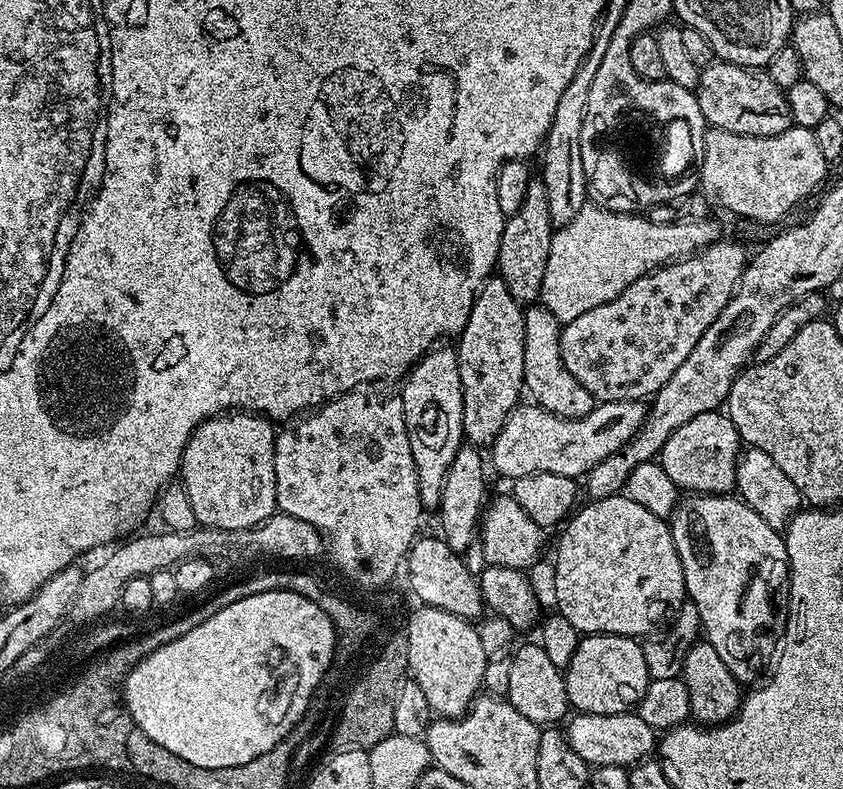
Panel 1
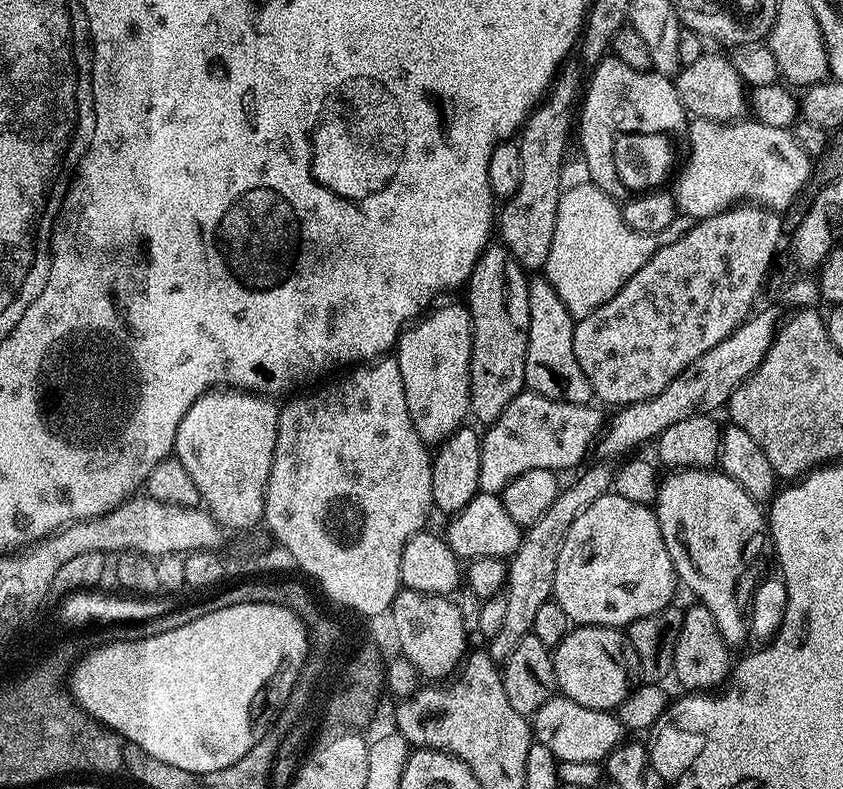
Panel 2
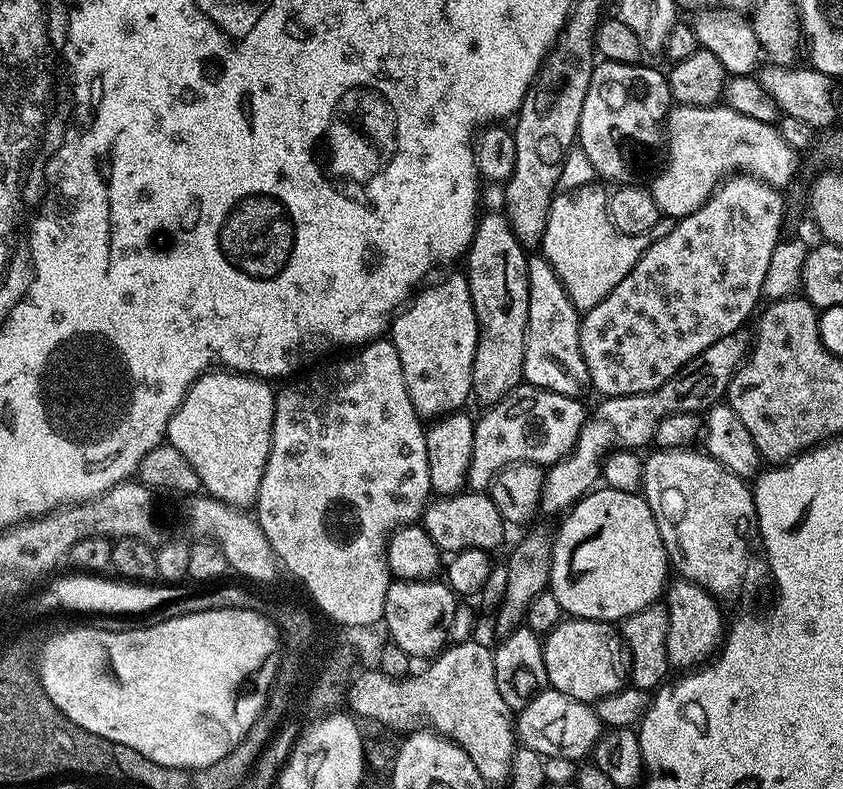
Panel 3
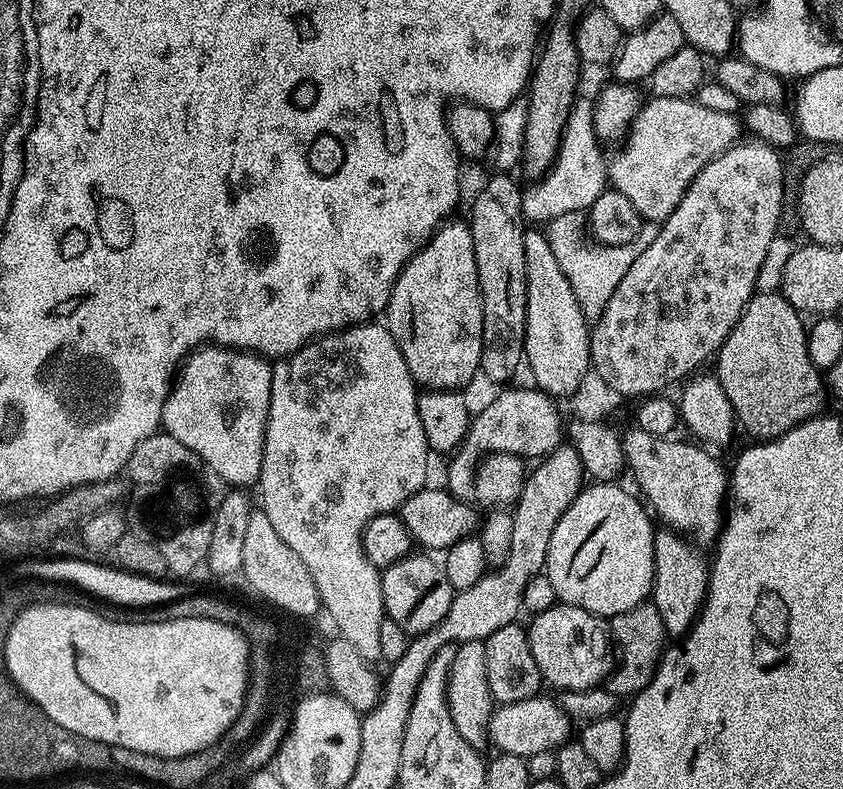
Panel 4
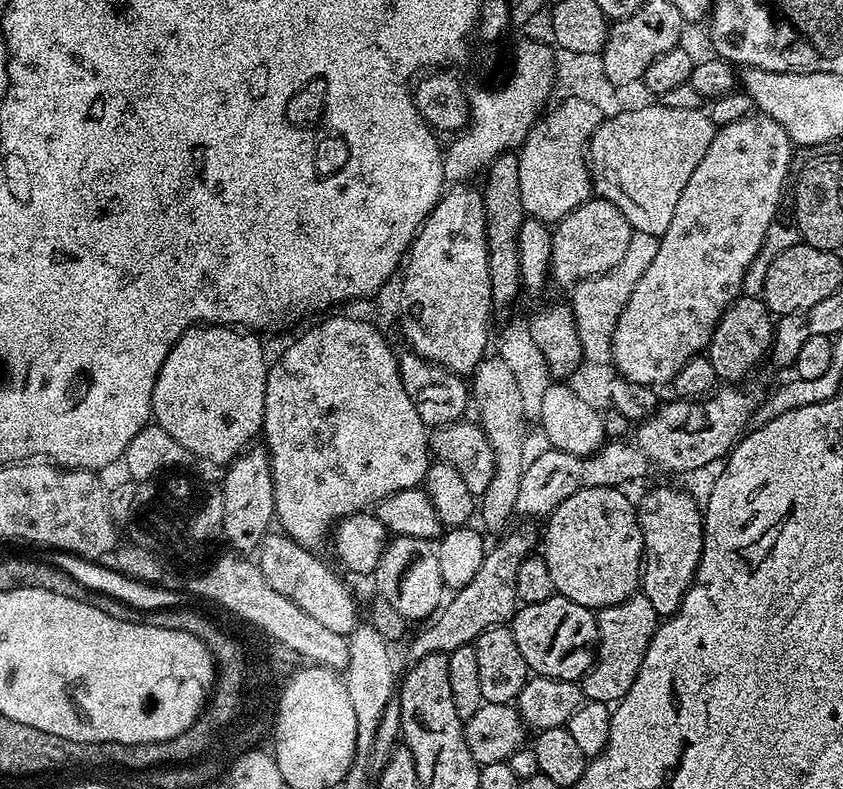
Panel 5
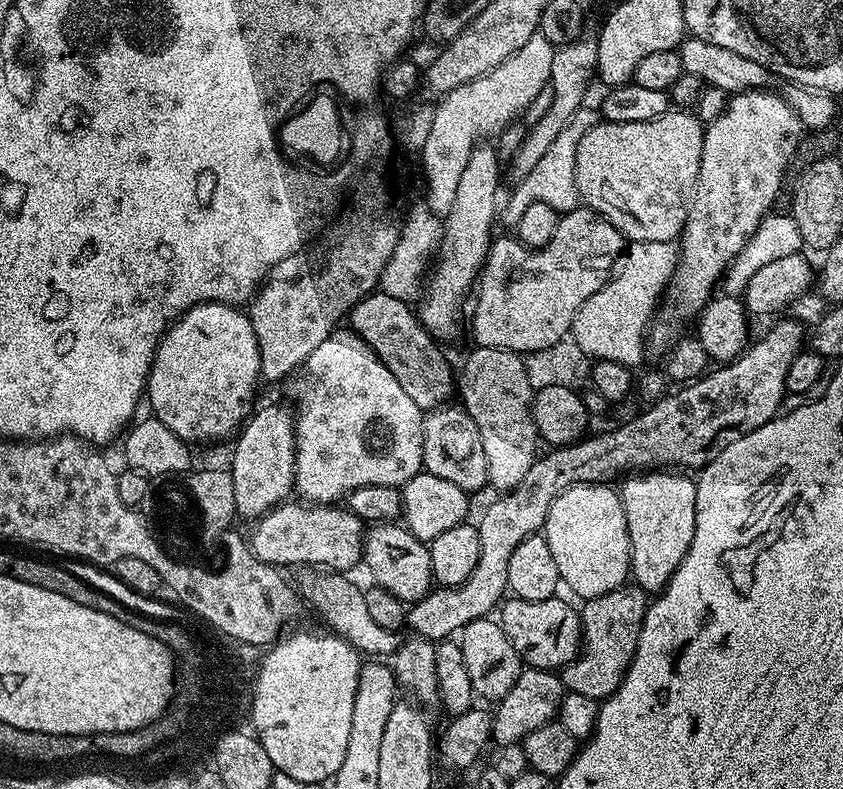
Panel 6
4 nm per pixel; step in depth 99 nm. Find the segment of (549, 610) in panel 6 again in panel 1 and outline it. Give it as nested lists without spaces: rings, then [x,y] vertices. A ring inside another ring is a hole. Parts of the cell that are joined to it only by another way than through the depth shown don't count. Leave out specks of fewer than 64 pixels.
[[[581,635],[574,656],[563,669],[569,705],[577,713],[622,714],[633,711],[649,682],[646,658],[639,639],[631,636]]]

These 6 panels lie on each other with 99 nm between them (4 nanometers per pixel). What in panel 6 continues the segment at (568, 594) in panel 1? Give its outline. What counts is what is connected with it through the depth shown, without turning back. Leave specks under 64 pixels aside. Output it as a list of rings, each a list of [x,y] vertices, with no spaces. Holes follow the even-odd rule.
[[[575,484],[560,492],[548,508],[548,517],[542,529],[544,540],[554,554],[563,587],[584,600],[610,594],[610,590],[625,587],[630,576],[630,534],[626,530],[626,514],[622,510],[620,493],[608,484]]]

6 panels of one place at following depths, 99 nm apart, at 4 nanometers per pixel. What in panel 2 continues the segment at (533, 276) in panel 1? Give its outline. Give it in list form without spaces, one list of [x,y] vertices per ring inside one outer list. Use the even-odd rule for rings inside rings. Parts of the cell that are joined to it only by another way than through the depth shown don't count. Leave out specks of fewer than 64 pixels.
[[[572,63],[561,64],[544,99],[524,121],[518,136],[522,154],[522,182],[516,193],[503,201],[501,208],[504,209],[498,212],[499,239],[528,274],[536,274],[543,269],[546,258],[550,258],[550,242],[554,242],[554,226],[558,222],[558,202],[562,191],[560,171],[564,168],[564,151],[568,148],[568,135],[574,132],[574,113],[582,92],[581,65]]]

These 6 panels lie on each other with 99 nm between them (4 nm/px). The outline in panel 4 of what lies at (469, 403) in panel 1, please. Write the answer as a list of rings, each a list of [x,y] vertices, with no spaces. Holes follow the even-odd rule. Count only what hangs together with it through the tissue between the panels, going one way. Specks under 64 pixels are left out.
[[[498,172],[477,194],[468,217],[469,228],[474,238],[475,261],[478,265],[478,286],[484,311],[482,330],[482,358],[480,372],[492,380],[511,381],[524,358],[524,335],[526,334],[526,262],[525,240],[526,219],[522,213],[521,185],[517,185],[509,173]]]

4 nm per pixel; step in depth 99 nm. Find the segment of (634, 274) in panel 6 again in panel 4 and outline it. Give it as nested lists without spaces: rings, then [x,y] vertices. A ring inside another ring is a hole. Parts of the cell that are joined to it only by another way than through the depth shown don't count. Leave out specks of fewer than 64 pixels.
[[[583,211],[562,214],[546,224],[546,235],[550,242],[550,250],[554,250],[554,258],[558,258],[558,266],[562,266],[562,274],[566,274],[566,282],[570,282],[570,290],[574,290],[574,298],[578,298],[578,306],[589,322],[594,322],[606,310],[606,302],[610,302],[610,294],[618,290],[618,282],[626,278],[626,270],[654,242],[660,232],[660,224],[644,222],[640,225],[640,233],[635,240],[625,244],[598,244],[586,231],[586,216]]]

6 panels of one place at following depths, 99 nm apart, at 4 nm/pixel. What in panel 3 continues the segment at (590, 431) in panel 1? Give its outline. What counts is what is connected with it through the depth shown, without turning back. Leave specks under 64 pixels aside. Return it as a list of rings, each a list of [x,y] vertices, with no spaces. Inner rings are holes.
[[[521,382],[510,394],[506,394],[496,404],[487,409],[484,417],[476,420],[474,430],[474,454],[468,471],[467,487],[474,492],[483,492],[491,489],[492,478],[507,464],[514,462],[526,462],[527,464],[539,464],[551,466],[557,464],[563,456],[568,456],[578,442],[578,434],[582,430],[586,419],[585,401],[574,396],[554,394],[550,390],[542,390],[538,386]]]

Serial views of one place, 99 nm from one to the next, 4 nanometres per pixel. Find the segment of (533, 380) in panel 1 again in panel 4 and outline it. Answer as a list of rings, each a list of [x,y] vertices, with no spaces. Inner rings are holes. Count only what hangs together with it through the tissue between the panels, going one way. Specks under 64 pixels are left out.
[[[525,231],[526,262],[526,334],[524,335],[524,358],[534,372],[535,387],[547,392],[553,398],[560,396],[575,397],[579,393],[583,379],[590,372],[592,363],[592,342],[590,339],[590,322],[582,314],[578,306],[578,298],[574,298],[574,290],[570,290],[570,282],[566,282],[566,274],[562,274],[562,266],[558,266],[558,258],[554,258],[554,250],[550,250],[550,242],[543,231]]]

